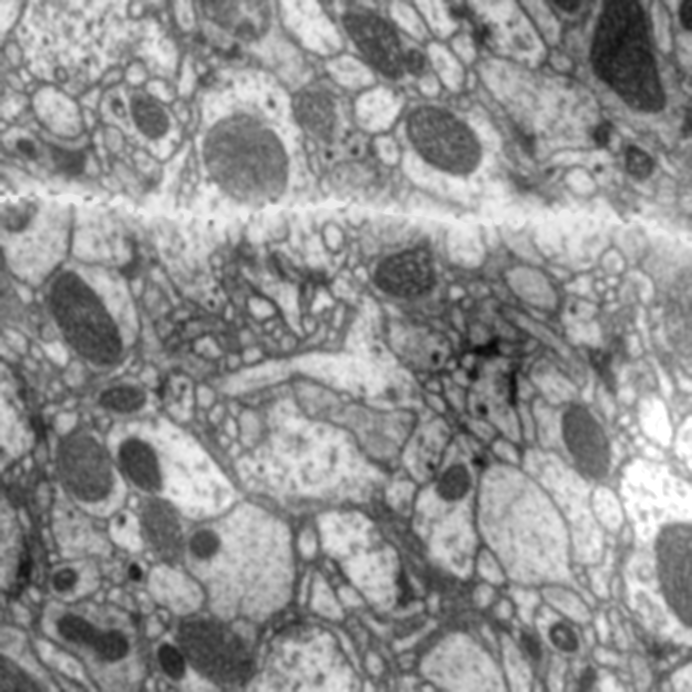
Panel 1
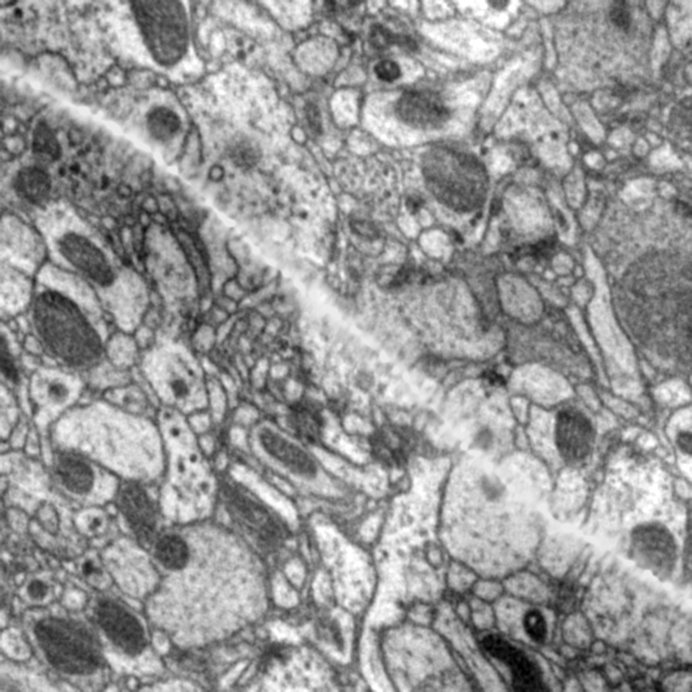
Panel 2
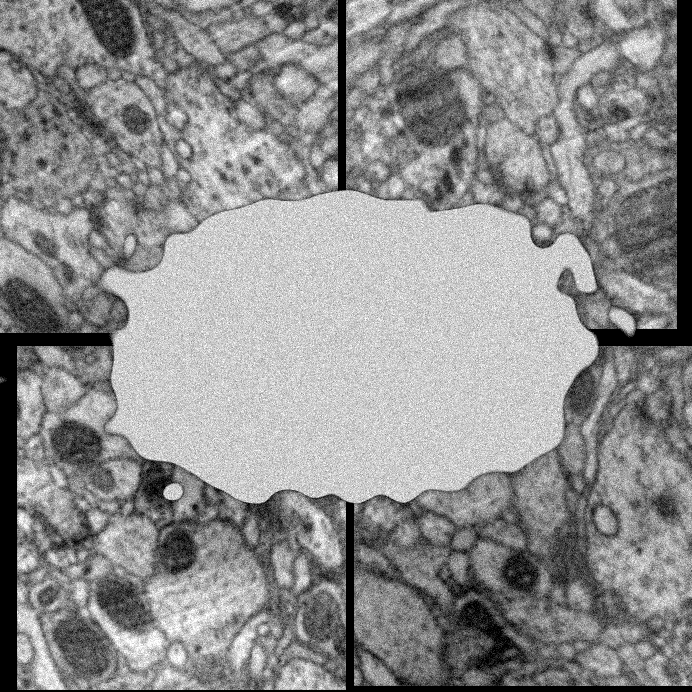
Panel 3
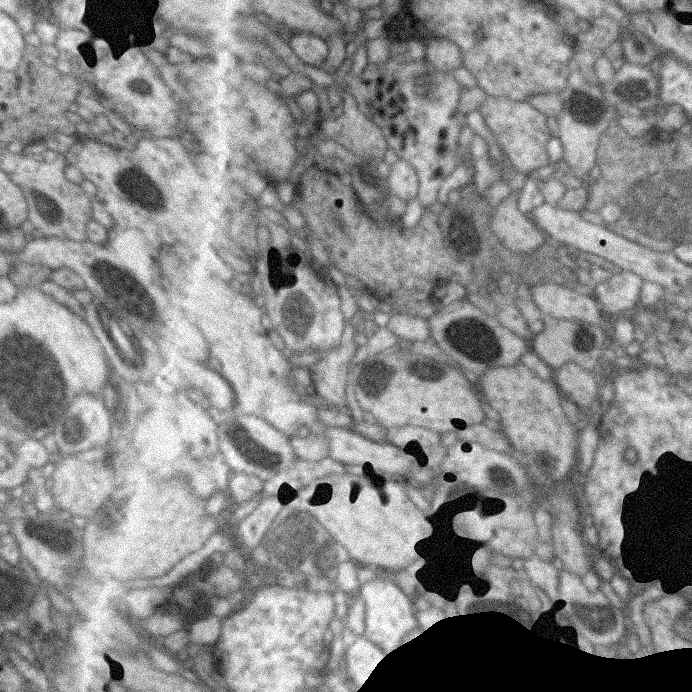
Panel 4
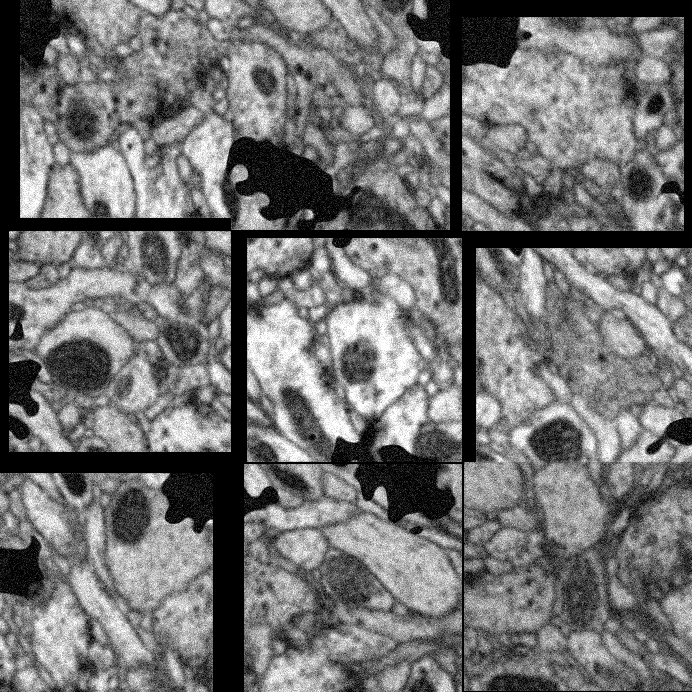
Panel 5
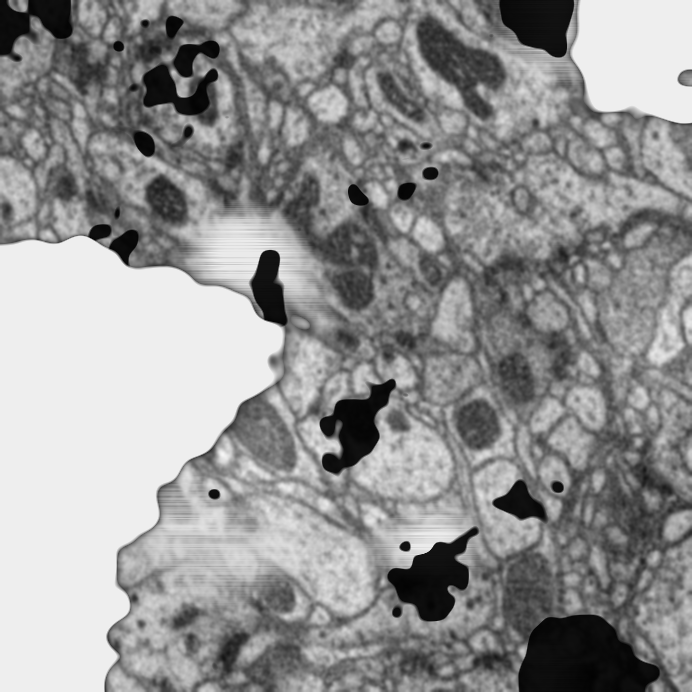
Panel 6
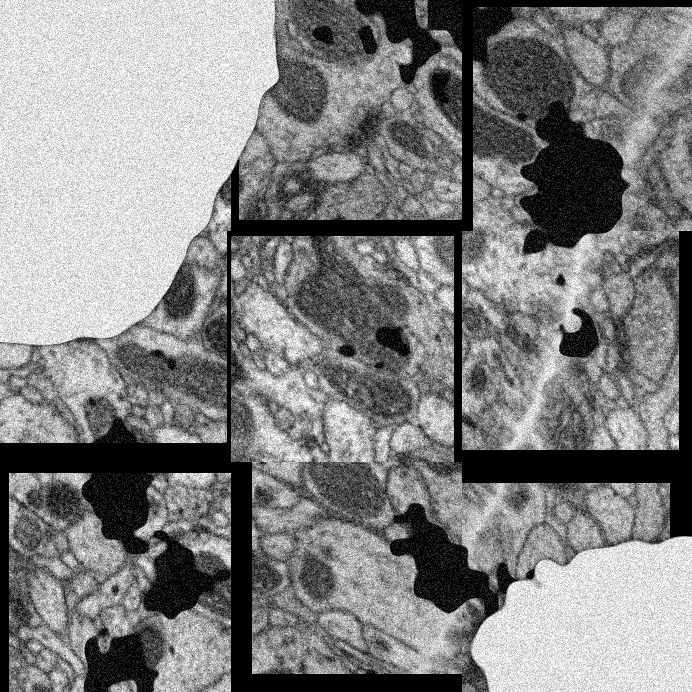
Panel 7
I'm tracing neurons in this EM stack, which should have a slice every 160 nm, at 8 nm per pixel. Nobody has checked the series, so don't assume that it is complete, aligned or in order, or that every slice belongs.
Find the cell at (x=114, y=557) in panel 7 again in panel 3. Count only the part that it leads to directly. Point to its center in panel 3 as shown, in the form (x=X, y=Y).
(x=132, y=542)

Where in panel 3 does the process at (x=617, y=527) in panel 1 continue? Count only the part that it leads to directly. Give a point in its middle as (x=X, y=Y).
(x=572, y=447)

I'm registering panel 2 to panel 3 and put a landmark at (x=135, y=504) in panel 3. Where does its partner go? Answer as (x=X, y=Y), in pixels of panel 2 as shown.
(x=112, y=509)

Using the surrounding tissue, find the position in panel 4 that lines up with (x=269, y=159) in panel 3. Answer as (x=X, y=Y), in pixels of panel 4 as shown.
(x=278, y=110)

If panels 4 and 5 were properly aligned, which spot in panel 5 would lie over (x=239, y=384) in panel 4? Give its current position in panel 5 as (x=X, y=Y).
(x=290, y=418)

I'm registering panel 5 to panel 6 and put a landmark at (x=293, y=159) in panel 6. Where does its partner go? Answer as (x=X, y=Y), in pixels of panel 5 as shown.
(x=343, y=154)

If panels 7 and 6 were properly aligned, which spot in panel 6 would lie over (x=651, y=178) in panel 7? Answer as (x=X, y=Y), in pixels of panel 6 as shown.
(x=620, y=142)

